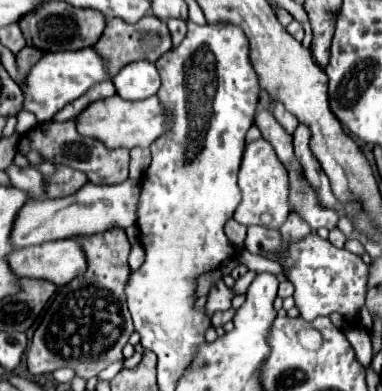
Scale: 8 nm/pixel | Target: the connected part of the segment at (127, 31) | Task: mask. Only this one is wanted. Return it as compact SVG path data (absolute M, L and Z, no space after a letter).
M144 16L136 24L128 24L128 22L120 20L120 18L108 20L100 40L92 48L108 62L110 78L116 76L120 72L120 68L124 68L130 62L136 62L136 60L154 62L160 56L162 48L158 48L156 52L146 52L140 46L140 34L144 34L148 30L158 30L162 34L162 38L164 38L162 46L166 50L170 50L172 42L170 42L170 34L168 34L166 22L158 20L156 16Z

